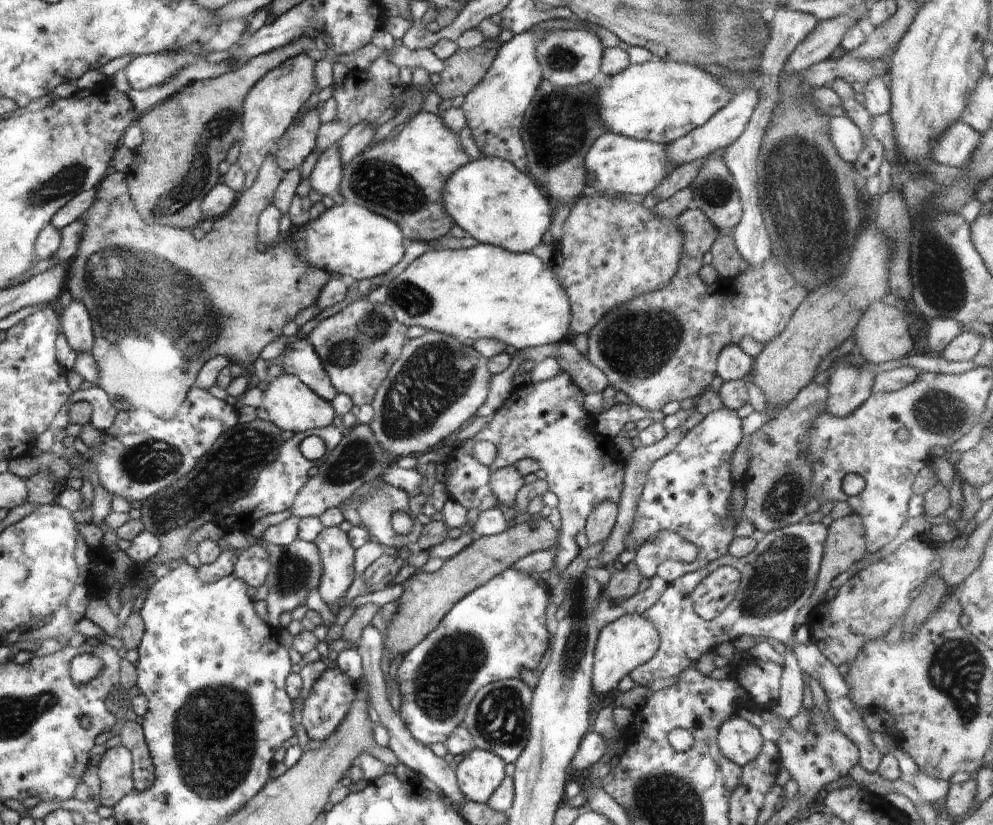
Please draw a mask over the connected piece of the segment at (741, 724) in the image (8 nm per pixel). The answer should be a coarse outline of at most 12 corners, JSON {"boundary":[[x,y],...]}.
{"boundary":[[736,714],[720,726],[720,754],[741,768],[760,755],[758,729]]}

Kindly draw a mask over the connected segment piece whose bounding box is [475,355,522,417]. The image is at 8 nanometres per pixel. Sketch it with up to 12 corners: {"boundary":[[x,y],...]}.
{"boundary":[[522,359],[492,375],[487,398],[475,417],[492,416],[515,386]]}

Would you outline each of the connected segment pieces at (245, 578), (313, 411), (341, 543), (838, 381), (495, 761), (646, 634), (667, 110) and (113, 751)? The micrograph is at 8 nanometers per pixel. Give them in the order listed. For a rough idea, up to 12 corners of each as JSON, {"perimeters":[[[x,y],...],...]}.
{"perimeters":[[[255,544],[236,554],[231,576],[260,587],[267,551]],[[296,376],[270,379],[269,422],[293,433],[332,424],[334,408]],[[339,527],[313,542],[317,590],[336,613],[355,579],[355,549]],[[838,359],[825,385],[826,412],[849,416],[874,393],[872,367]],[[472,750],[455,770],[468,801],[487,804],[506,777],[492,752]],[[624,613],[599,631],[591,679],[599,703],[656,655],[657,627]],[[655,55],[596,88],[607,131],[664,145],[733,98]],[[110,743],[95,769],[99,804],[114,807],[134,790],[133,759]]]}

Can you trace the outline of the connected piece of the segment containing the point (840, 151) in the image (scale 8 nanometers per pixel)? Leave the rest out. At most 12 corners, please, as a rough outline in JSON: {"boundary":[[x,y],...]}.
{"boundary":[[830,117],[827,130],[837,156],[852,165],[863,148],[856,124]]}

